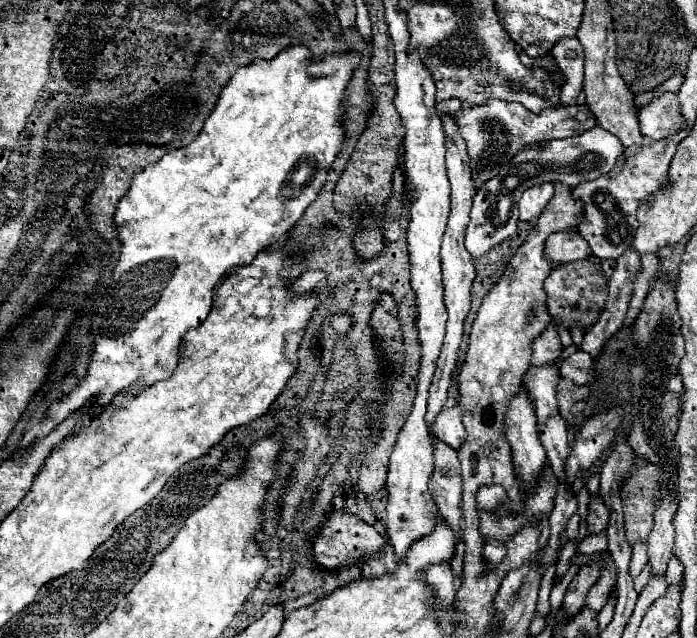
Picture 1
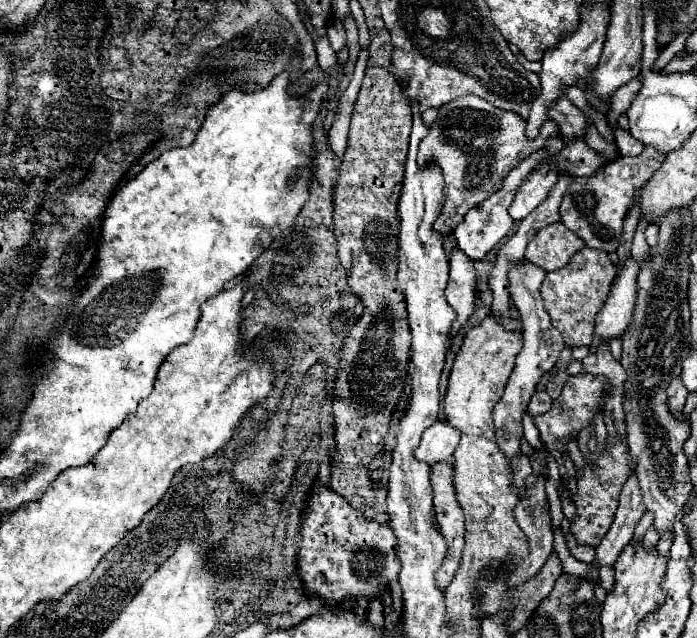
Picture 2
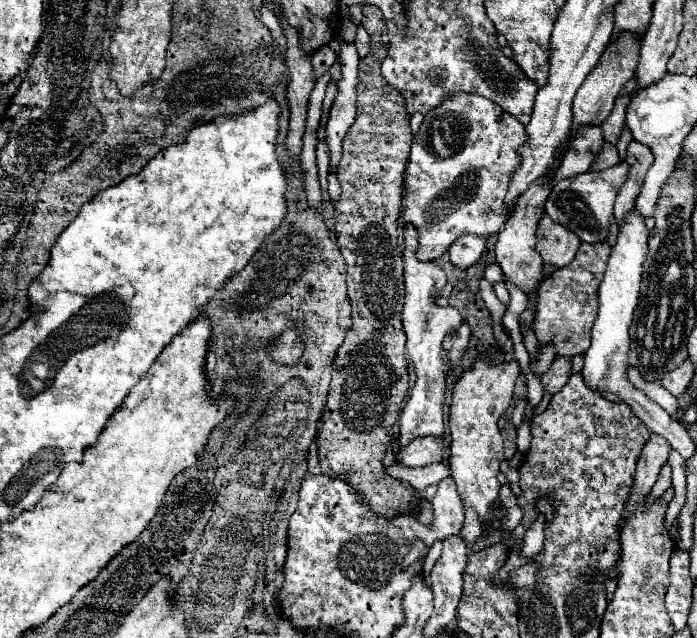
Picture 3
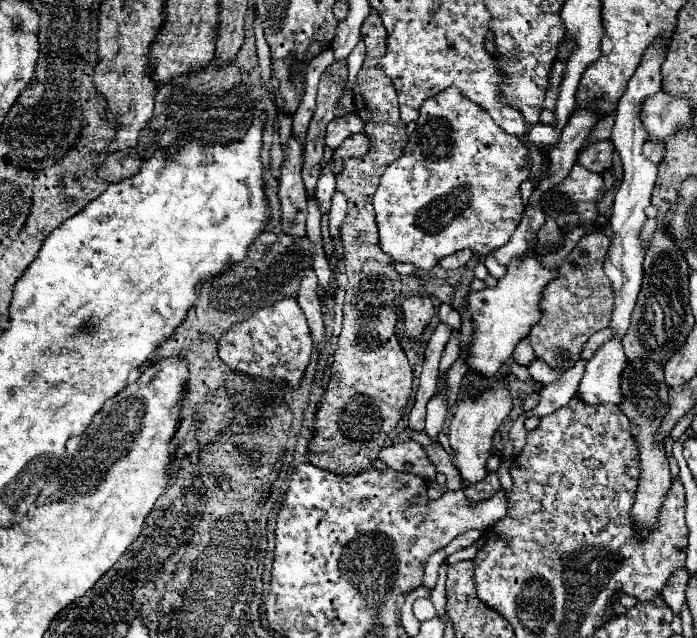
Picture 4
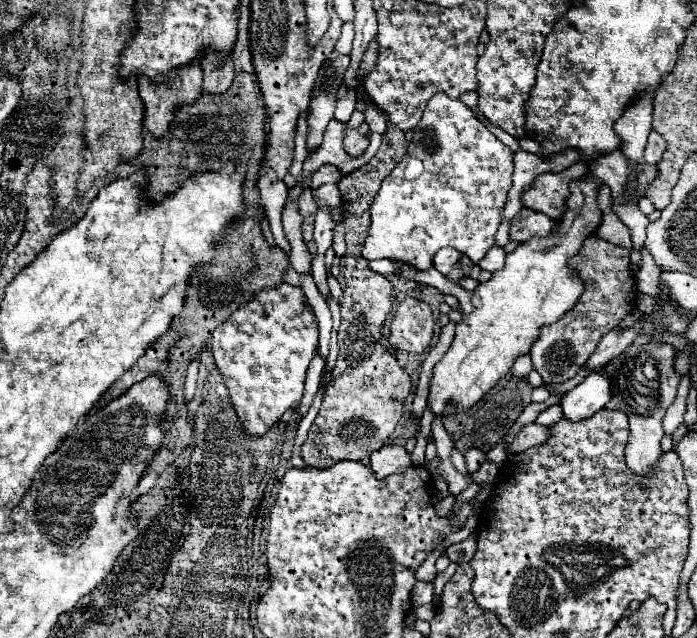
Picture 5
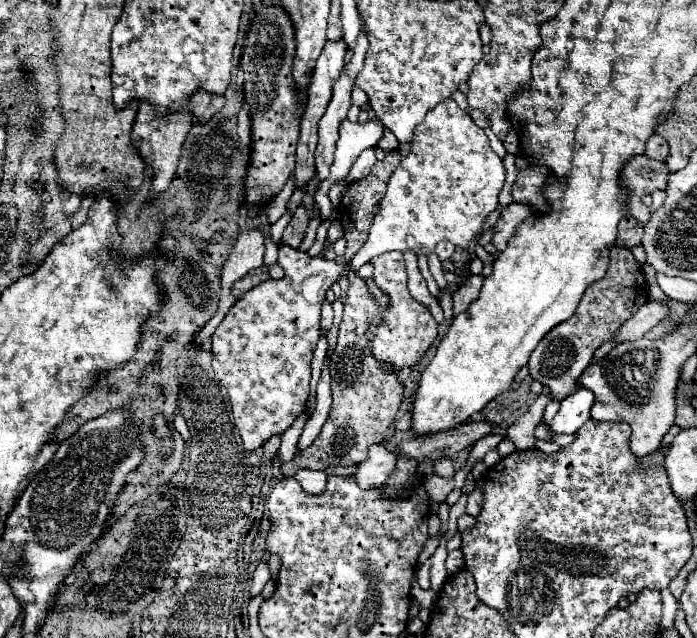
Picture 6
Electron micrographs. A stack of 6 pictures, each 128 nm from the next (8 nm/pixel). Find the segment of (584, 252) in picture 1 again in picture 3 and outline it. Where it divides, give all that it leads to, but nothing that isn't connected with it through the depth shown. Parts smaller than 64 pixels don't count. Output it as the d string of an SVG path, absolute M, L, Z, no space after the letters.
M542 216L536 230L536 252L542 256L544 264L550 264L554 268L564 268L572 262L580 248L578 236L574 236L572 230L564 228L562 224L556 224L548 216Z

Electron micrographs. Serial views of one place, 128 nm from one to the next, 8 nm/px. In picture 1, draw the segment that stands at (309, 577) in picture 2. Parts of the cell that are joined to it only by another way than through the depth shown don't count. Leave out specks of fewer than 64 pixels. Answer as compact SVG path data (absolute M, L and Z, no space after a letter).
M332 510L330 518L326 520L320 538L314 542L314 554L316 554L316 562L322 570L334 572L342 566L352 566L352 564L360 564L364 560L364 556L376 556L376 552L382 550L386 538L370 524L362 522L358 516L350 514L348 510Z

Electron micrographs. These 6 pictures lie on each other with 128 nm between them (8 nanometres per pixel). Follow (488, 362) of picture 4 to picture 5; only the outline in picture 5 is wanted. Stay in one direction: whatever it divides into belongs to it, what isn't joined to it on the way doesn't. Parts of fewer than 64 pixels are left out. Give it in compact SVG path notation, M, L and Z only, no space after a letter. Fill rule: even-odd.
M588 176L588 180L572 182L568 212L562 216L558 234L520 244L506 256L506 266L494 272L492 278L480 284L474 292L464 290L456 282L448 282L440 272L436 272L436 268L420 272L406 262L370 262L370 268L374 272L430 284L440 292L452 294L460 300L464 318L460 324L456 324L456 336L450 344L450 350L434 366L428 398L428 406L434 414L468 410L472 404L476 404L512 368L518 356L530 352L532 342L540 334L540 326L556 322L574 308L576 300L582 294L582 280L568 268L568 258L572 258L580 250L584 238L600 226L602 212L596 204L596 194L598 180L594 180L594 176ZM448 402L452 408L446 408Z

